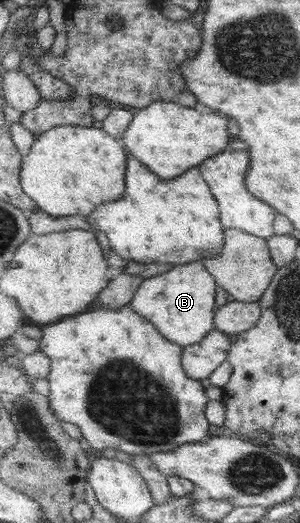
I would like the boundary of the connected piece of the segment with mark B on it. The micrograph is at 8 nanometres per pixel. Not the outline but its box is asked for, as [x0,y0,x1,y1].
[130,264,218,347]

